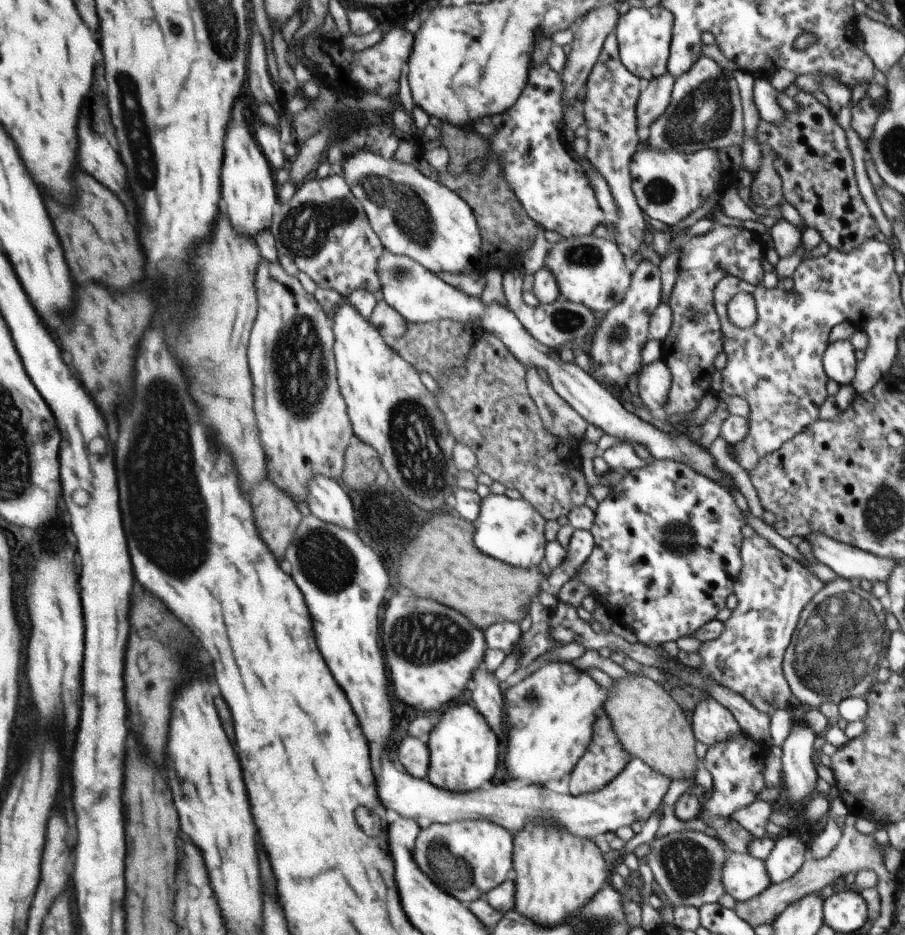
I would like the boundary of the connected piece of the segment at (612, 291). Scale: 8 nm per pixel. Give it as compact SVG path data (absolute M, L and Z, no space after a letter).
M593 234L578 238L562 237L560 242L550 245L543 266L554 274L560 295L572 302L585 304L597 315L604 314L624 300L633 271L615 241Z

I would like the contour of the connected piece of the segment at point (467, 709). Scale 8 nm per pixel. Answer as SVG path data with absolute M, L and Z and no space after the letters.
M458 704L444 710L442 718L430 730L428 750L430 766L427 779L436 788L448 792L472 792L490 782L498 768L499 738L488 726L486 719L470 704Z

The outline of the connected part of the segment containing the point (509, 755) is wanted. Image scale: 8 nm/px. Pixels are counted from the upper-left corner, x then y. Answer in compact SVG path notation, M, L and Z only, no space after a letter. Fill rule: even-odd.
M557 661L557 662L549 662L544 663L540 669L537 669L536 672L532 673L520 683L514 686L504 686L504 700L505 700L505 729L508 730L506 732L506 770L508 770L508 774L510 776L514 776L514 778L524 778L524 780L514 780L517 783L527 783L534 785L544 785L546 782L550 782L550 780L562 780L564 776L568 776L571 774L572 770L574 770L574 766L578 764L578 760L584 756L584 752L586 752L586 748L590 746L590 742L592 742L592 734L594 734L594 722L596 722L596 712L602 708L604 710L604 702L606 702L606 698L608 698L607 690L602 688L587 671L578 670L574 664L570 664L570 662L566 661Z

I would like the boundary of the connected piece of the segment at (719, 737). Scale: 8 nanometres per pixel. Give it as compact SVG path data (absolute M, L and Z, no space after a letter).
M707 693L694 708L691 724L696 740L709 747L743 732L734 714Z

